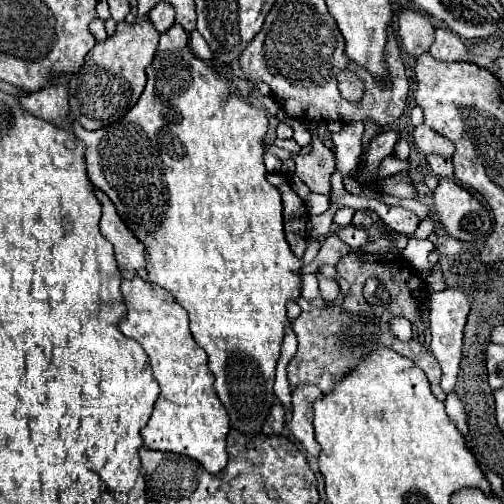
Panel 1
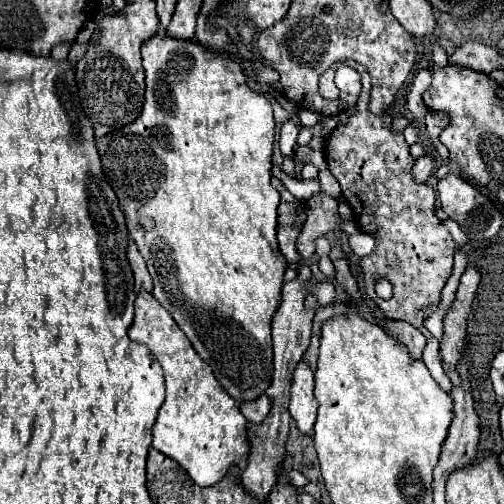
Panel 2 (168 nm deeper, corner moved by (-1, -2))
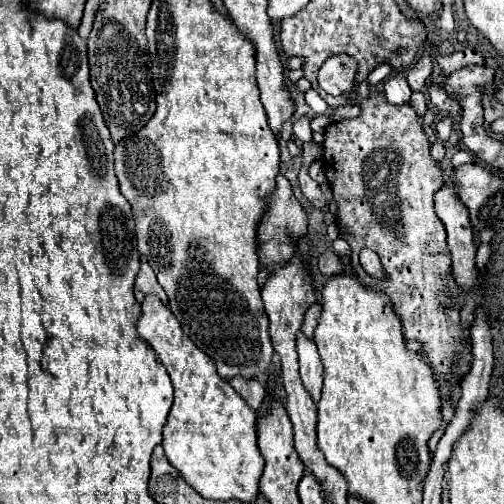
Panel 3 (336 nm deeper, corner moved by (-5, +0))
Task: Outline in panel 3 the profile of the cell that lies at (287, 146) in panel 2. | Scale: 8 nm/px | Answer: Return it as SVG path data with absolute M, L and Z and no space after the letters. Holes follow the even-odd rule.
M302 116L300 120L294 122L294 136L300 138L302 142L310 142L312 140L312 130L310 130L310 120L308 116Z

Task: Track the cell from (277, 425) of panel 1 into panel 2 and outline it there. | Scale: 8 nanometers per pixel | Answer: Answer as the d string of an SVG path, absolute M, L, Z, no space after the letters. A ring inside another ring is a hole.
M264 394L264 396L260 396L258 400L254 400L254 402L250 402L250 404L242 404L240 410L242 410L242 414L244 414L244 418L246 418L248 422L252 422L252 424L262 424L262 422L266 420L268 412L270 412L270 406L272 406L272 402L270 402L270 398Z

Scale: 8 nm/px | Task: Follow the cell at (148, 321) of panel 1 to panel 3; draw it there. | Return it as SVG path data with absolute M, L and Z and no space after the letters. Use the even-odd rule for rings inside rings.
M152 294L142 302L138 334L158 354L174 386L174 406L162 440L168 462L202 498L254 502L264 470L264 458L256 446L256 412L218 376L214 362L194 346L174 314Z

